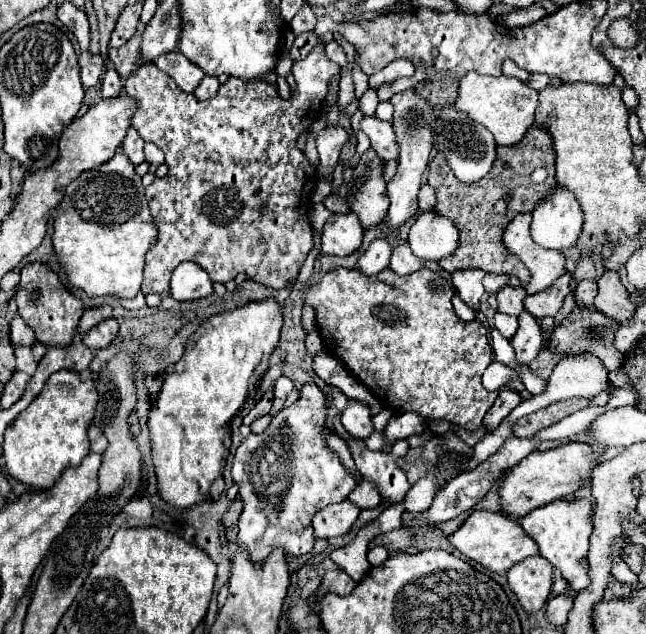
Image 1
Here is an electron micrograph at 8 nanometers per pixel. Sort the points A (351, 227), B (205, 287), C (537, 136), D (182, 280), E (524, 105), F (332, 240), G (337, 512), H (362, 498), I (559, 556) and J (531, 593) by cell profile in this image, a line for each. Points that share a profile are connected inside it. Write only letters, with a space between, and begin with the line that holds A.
A F
B D
C
E
G
H
I
J

